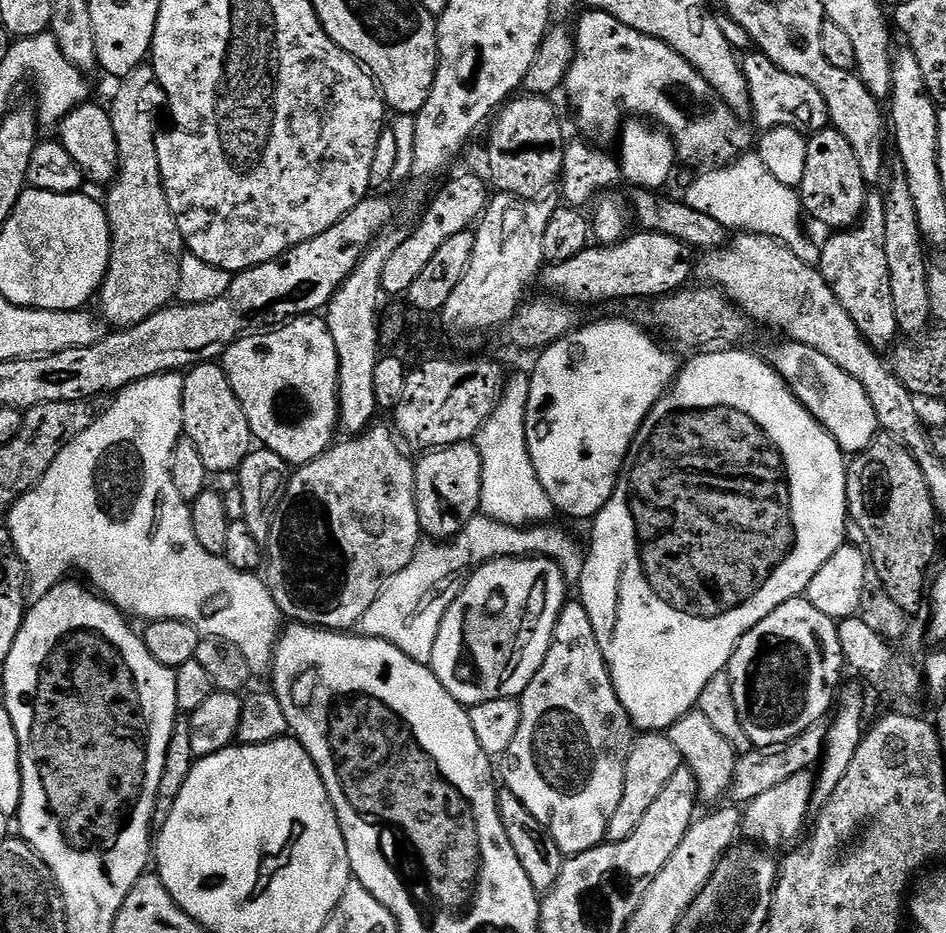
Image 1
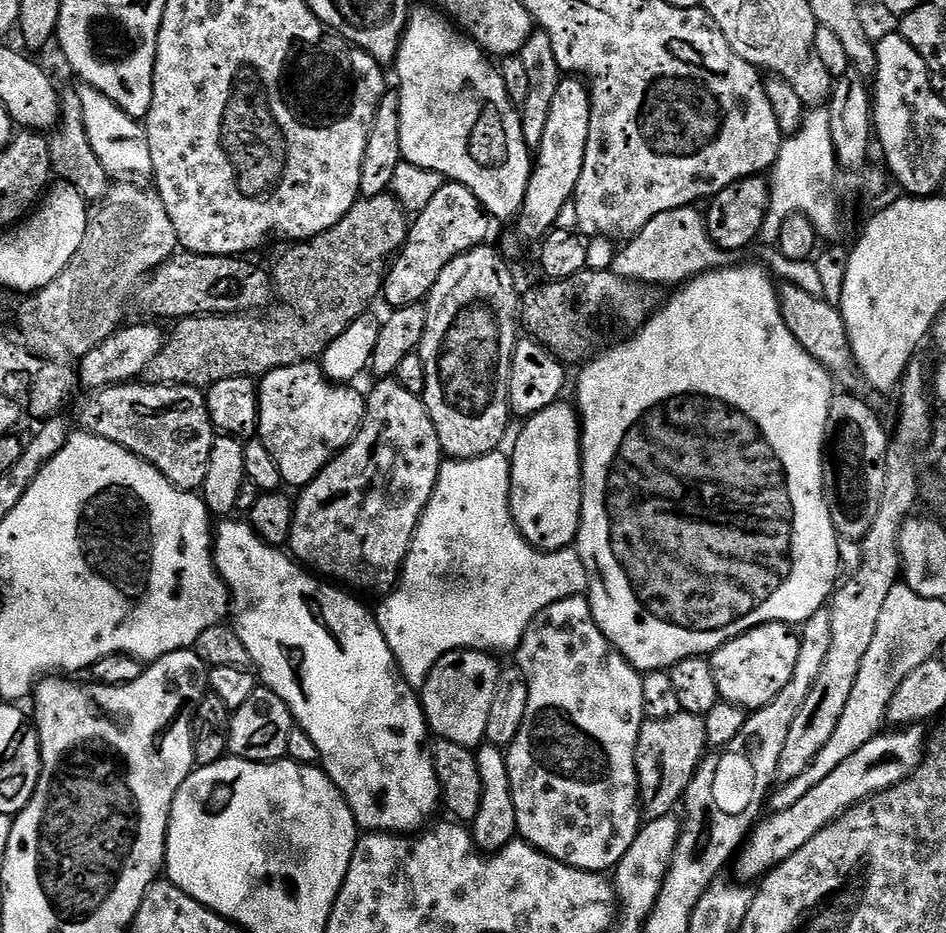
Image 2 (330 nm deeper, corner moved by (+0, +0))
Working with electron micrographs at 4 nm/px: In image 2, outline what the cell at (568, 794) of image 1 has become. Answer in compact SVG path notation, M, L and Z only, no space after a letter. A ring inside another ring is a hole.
M571 596L562 602L554 602L554 606L546 606L530 622L520 647L514 656L515 663L522 670L528 683L528 701L526 702L526 718L522 718L522 730L518 730L518 738L507 745L508 769L510 770L510 790L514 794L514 810L518 814L517 833L528 843L534 845L539 852L545 852L550 858L562 862L571 868L598 872L601 874L615 869L617 862L630 850L634 838L642 827L642 809L640 806L640 783L636 773L636 747L638 734L645 722L644 703L642 702L643 675L633 668L632 663L612 647L606 634L594 622L592 607L584 596Z

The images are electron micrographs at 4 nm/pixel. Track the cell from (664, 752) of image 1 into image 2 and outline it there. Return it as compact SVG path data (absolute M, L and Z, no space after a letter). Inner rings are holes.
M680 711L674 714L674 718L645 719L642 730L638 734L638 746L636 747L640 806L645 821L666 818L681 807L690 782L705 759L707 748L706 722L702 716Z

